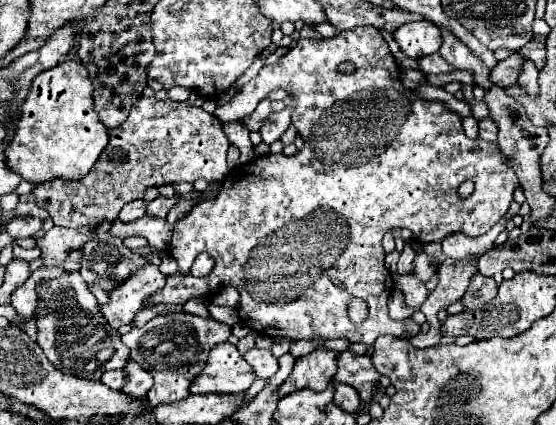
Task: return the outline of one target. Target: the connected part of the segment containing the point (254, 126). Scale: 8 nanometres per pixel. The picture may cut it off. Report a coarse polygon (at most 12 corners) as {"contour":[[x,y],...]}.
{"contour":[[267,97],[244,124],[250,132],[258,132],[262,122],[268,118],[270,100]]}

